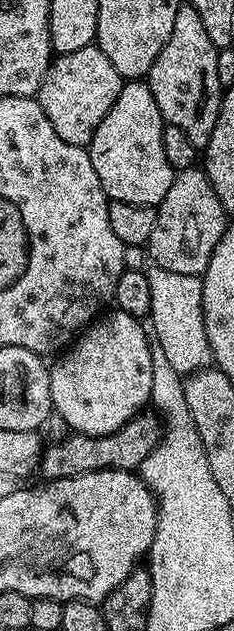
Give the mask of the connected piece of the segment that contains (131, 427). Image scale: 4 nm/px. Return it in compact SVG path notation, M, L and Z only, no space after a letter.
M142 412L132 418L127 425L107 436L87 436L70 433L70 438L57 442L54 446L46 445L41 455L39 474L42 479L70 478L96 470L131 470L136 471L151 456L151 452L161 442L163 422L156 413Z

